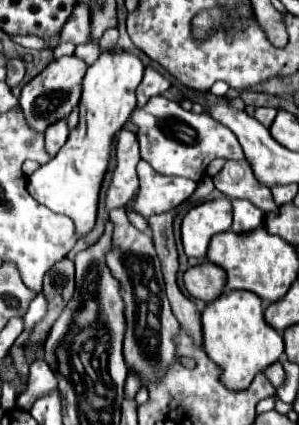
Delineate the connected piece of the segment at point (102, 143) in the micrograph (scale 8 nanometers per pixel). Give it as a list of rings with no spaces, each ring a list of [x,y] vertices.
[[[102,52],[100,58],[88,68],[80,98],[80,122],[70,132],[68,142],[60,152],[32,176],[28,176],[28,192],[34,200],[44,204],[56,214],[72,218],[76,238],[82,238],[94,228],[98,212],[98,196],[104,174],[110,164],[110,150],[114,136],[126,124],[136,108],[136,88],[142,82],[144,64],[128,52]]]

